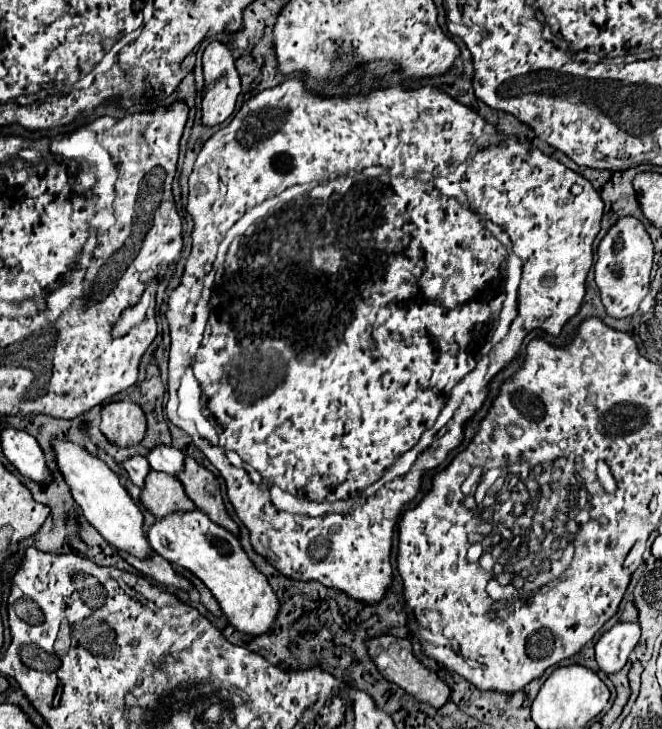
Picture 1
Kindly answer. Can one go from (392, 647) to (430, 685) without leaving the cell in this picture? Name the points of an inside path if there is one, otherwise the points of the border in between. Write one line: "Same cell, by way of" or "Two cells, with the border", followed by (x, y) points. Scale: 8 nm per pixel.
Same cell, by way of (404, 668)

